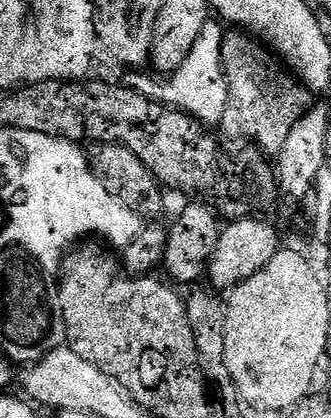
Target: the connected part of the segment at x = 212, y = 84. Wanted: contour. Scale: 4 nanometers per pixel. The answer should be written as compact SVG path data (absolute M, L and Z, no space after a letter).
M210 21L207 25L203 25L203 33L199 33L199 41L195 41L191 53L187 53L187 61L183 61L181 68L166 78L169 79L166 83L141 75L145 73L129 73L126 74L129 76L123 79L124 86L143 93L149 99L155 99L159 103L167 103L179 111L185 111L200 123L220 124L223 113L227 109L225 70L221 67L221 42L226 32L220 26L222 27L222 24L217 21Z

